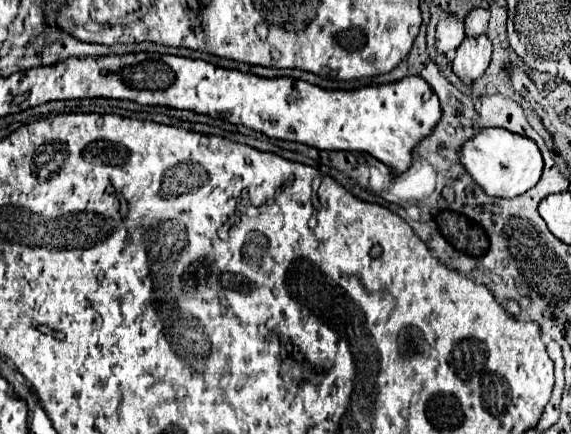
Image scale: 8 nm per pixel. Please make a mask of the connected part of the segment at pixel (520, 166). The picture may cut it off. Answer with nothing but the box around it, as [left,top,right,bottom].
[459,127,543,199]

